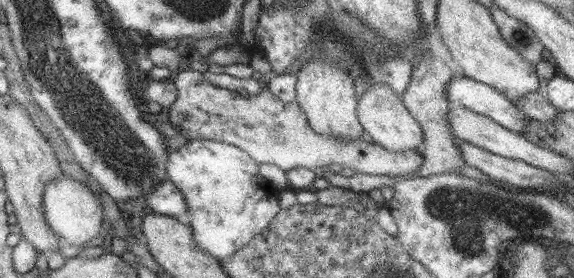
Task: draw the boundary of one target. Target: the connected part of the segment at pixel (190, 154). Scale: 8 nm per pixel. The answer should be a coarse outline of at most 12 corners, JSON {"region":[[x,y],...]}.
{"region":[[187,139],[167,154],[196,247],[218,262],[279,213],[239,148]]}

